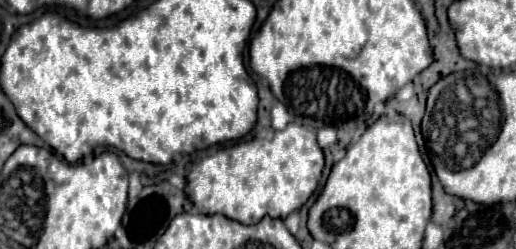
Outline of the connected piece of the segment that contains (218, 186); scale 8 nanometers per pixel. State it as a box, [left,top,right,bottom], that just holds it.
[188,123,324,225]

